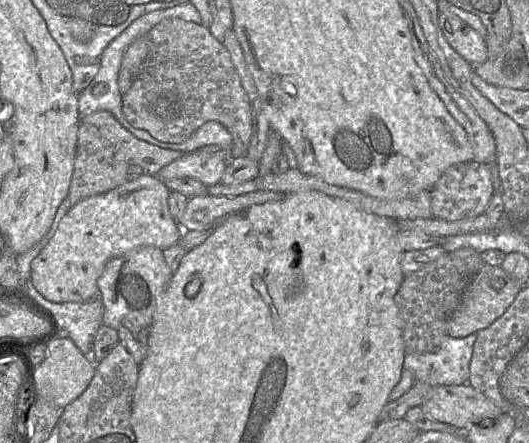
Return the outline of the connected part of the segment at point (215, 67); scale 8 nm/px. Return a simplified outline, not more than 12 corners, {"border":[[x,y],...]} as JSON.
{"border":[[167,18],[122,111],[165,143],[208,121],[246,156],[248,95],[227,49]]}

